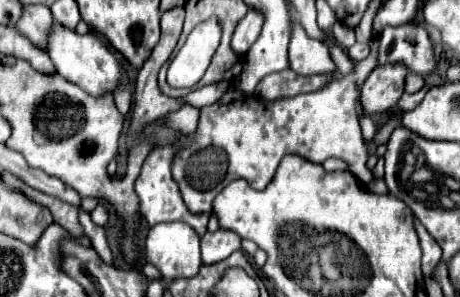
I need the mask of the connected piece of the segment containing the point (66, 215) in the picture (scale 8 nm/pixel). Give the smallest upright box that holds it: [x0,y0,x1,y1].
[19,182,83,236]

